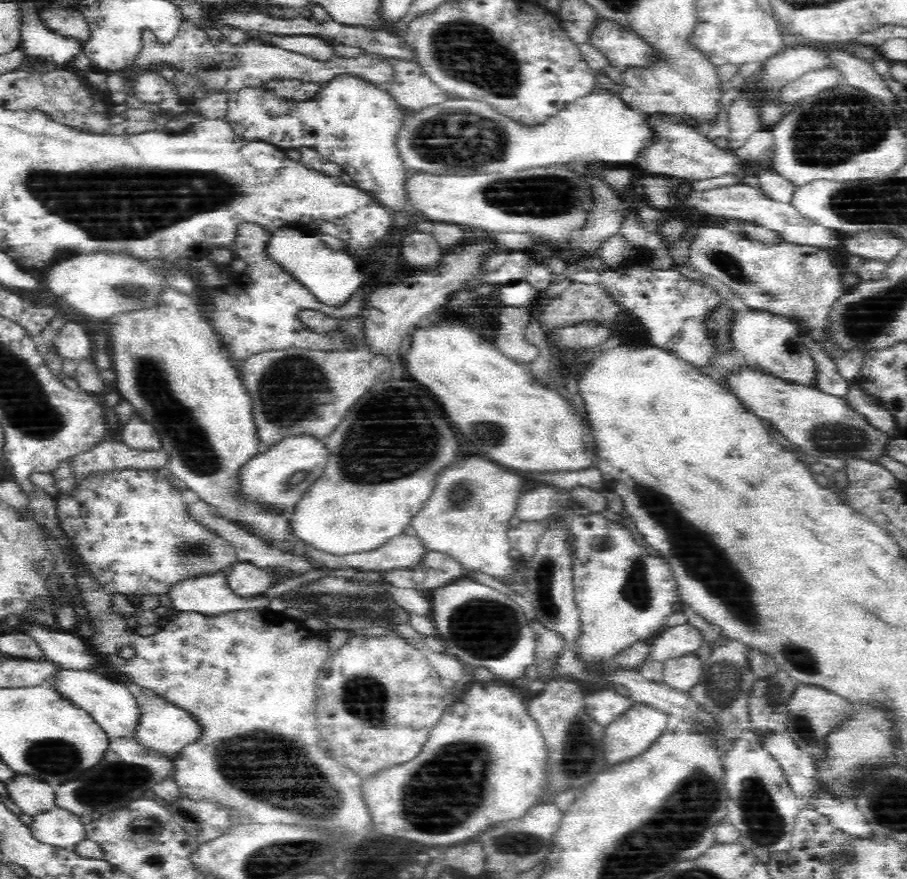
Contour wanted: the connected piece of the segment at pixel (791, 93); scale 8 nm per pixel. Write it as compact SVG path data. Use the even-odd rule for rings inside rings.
M826 65L805 72L794 83L784 88L783 99L792 104L806 96L814 96L823 90L835 87L845 81L842 71L834 65Z

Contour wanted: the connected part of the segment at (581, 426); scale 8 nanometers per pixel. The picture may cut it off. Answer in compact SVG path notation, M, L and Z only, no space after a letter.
M445 320L439 324L426 324L423 322L420 325L412 334L411 347L404 357L406 358L406 370L410 372L410 376L414 380L422 382L438 398L442 398L448 418L456 424L456 428L460 430L460 434L464 434L464 438L474 446L474 450L476 450L478 456L484 456L486 460L495 463L502 469L510 468L510 470L522 470L522 472L584 472L584 470L595 468L596 462L599 459L599 444L595 438L594 428L588 418L586 419L580 416L580 412L576 410L570 398L559 394L548 383L542 384L540 380L534 377L527 364L518 363L514 358L506 356L495 347L493 342L490 342L492 339L487 340L485 337L474 334L474 331L468 330L466 326L460 326L460 322L458 324L452 324L452 322L446 322Z

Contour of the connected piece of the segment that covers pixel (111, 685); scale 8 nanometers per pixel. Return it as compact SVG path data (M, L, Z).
M62 670L60 676L54 678L52 685L64 695L70 697L70 700L78 706L88 711L111 740L131 739L139 731L140 720L143 718L142 711L135 696L132 696L132 693L124 684L106 680L95 672Z

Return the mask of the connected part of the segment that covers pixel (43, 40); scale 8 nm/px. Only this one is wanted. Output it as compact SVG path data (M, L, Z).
M25 3L21 9L21 42L26 49L26 56L44 57L50 65L66 66L83 51L84 44L48 33L40 23L37 5L29 6Z

